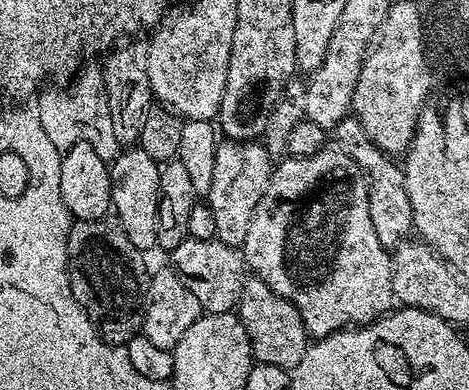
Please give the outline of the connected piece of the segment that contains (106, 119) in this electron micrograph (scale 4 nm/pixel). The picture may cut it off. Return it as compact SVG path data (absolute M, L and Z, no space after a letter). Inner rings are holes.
M98 66L85 68L83 67L65 86L59 87L62 88L59 92L43 91L37 97L39 106L37 105L36 111L40 118L40 126L44 126L44 134L52 138L52 146L60 150L71 148L73 144L88 142L88 146L92 146L92 150L96 150L96 154L100 154L102 160L113 162L118 156L120 145L112 131L112 114L108 114L108 98L102 69Z

